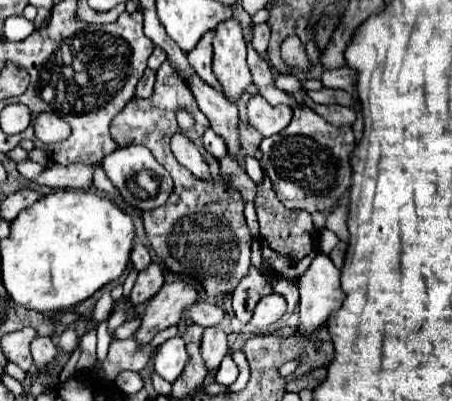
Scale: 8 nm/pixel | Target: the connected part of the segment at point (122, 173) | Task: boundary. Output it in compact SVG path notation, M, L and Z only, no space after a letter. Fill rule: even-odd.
M127 146L127 148L117 148L113 154L109 154L105 160L103 160L103 170L105 174L109 176L109 180L113 182L115 188L119 188L123 200L129 204L129 206L135 206L135 208L141 208L141 210L153 210L153 208L159 208L161 204L167 202L171 190L173 190L173 182L171 182L171 176L169 172L155 160L155 156L145 148L145 146ZM145 170L149 172L151 176L159 178L159 190L155 196L149 196L139 184L137 184L137 174Z

